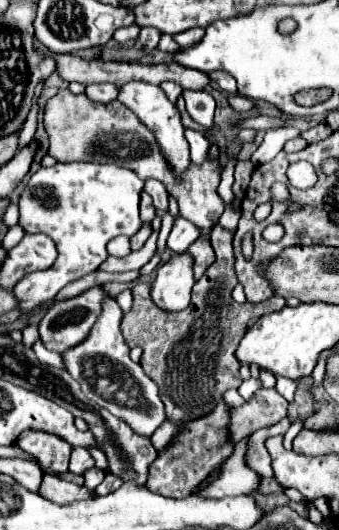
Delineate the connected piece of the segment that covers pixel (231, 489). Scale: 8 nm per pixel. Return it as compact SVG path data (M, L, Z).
M247 438L235 446L233 456L219 468L217 478L209 486L205 486L203 490L197 492L199 496L225 498L225 496L237 496L237 494L251 494L257 490L259 474L253 472L251 468L247 468L243 462L245 444L247 444Z

